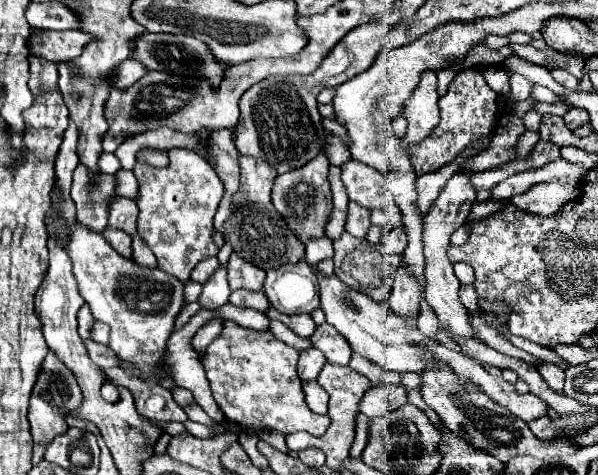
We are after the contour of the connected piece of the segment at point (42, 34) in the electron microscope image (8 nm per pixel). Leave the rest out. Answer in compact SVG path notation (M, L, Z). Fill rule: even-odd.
M32 30L32 36L28 38L28 50L34 56L40 56L58 64L58 62L78 58L82 54L84 44L90 40L92 36L80 30L62 30L62 32Z

